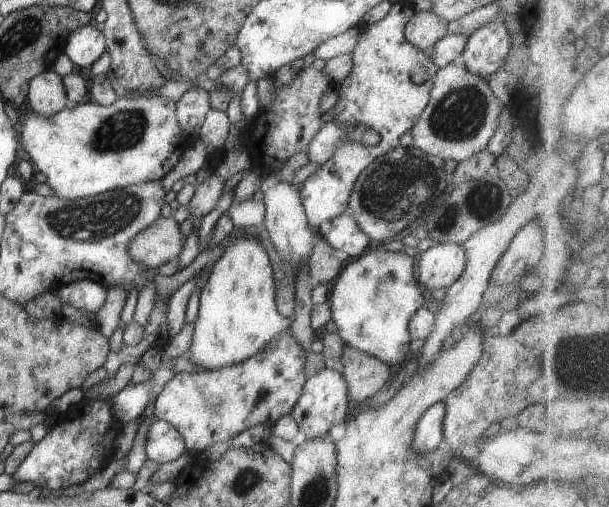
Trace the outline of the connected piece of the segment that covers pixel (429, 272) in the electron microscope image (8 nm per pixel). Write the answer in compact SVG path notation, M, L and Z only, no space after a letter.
M436 244L421 253L417 264L417 280L433 291L447 288L456 281L466 267L466 254L461 245Z

